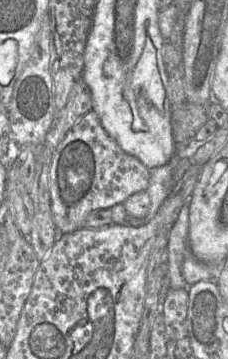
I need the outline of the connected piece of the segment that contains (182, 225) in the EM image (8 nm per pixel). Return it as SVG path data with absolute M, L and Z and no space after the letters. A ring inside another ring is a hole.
M189 204L183 206L179 217L173 225L167 244L167 275L170 278L170 288L189 290L189 285L182 276L182 264L188 250Z

